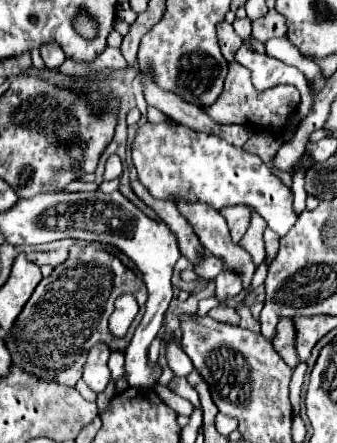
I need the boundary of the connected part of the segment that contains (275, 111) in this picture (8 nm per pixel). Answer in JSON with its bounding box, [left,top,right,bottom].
[203,63,299,133]

